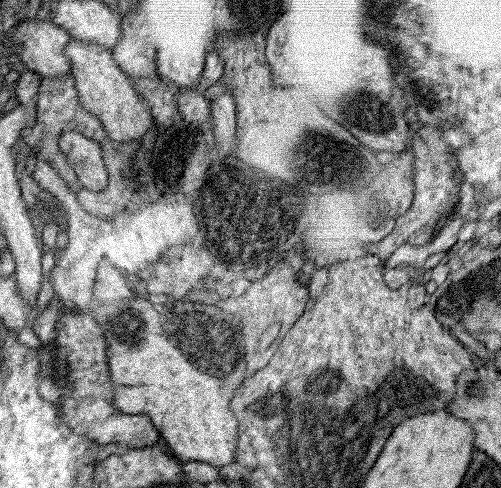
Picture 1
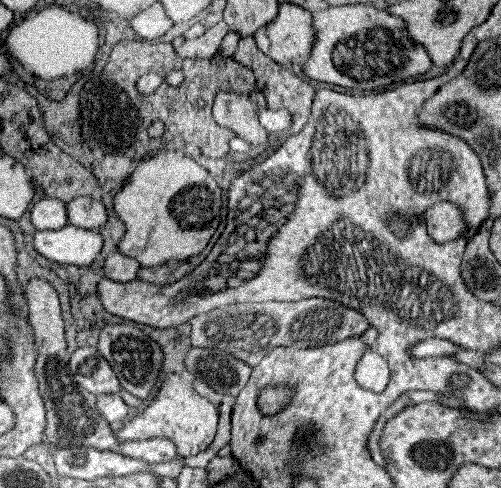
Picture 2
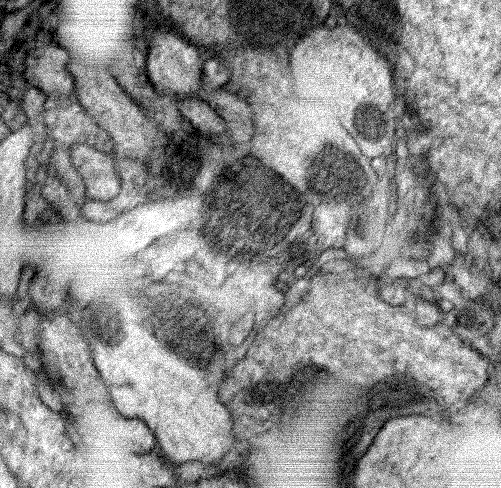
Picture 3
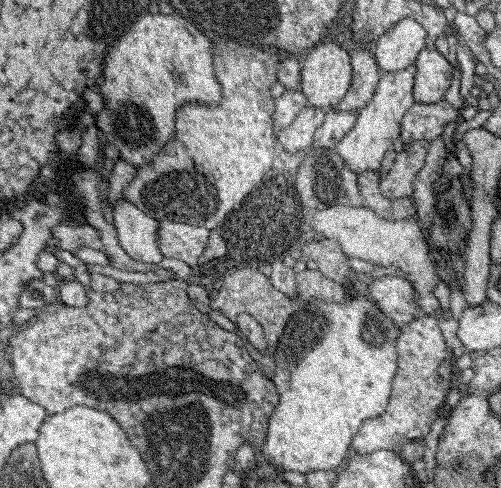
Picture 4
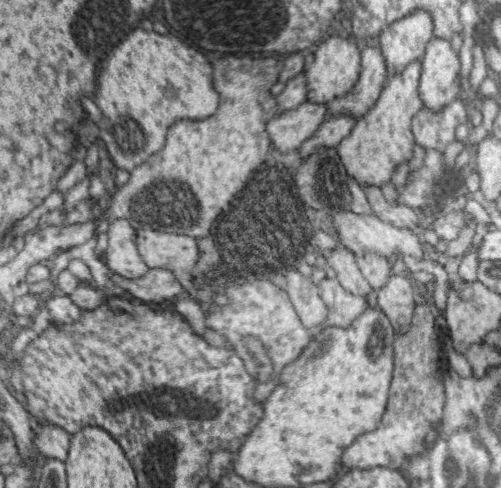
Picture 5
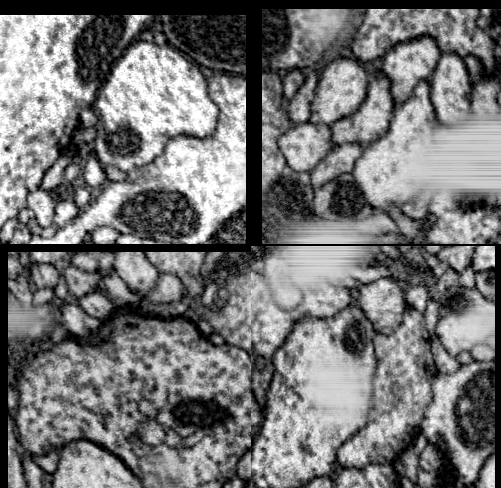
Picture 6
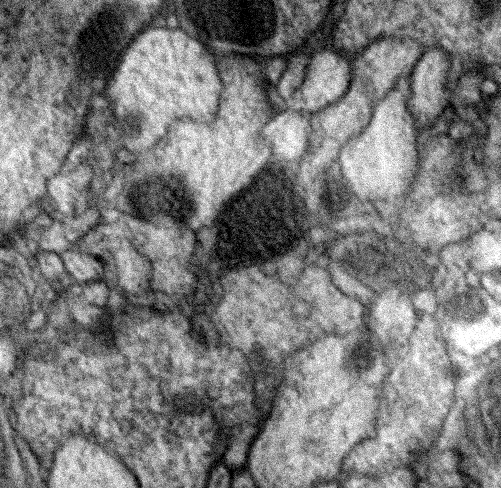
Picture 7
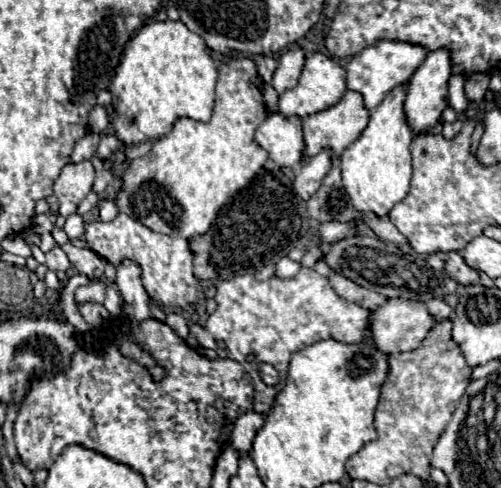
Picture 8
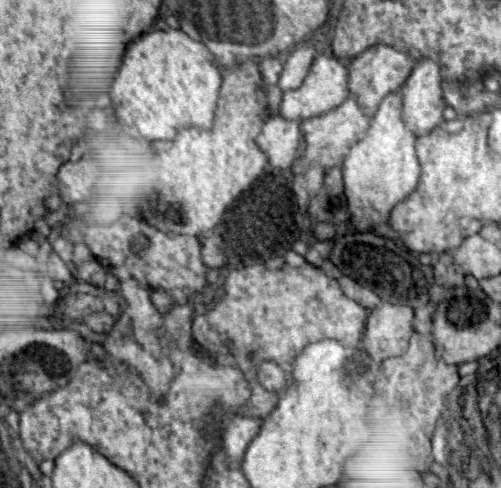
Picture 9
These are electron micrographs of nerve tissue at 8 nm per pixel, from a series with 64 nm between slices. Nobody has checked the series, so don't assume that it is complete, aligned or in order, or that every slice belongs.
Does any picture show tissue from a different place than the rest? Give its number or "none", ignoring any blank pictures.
2

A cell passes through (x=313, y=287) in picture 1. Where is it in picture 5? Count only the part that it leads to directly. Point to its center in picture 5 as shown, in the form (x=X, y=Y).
(x=189, y=308)

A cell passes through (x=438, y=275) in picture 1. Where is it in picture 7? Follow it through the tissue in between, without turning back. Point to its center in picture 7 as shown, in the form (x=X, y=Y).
(x=51, y=266)

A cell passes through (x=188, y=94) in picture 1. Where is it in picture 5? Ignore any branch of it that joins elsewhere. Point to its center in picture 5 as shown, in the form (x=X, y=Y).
(x=292, y=129)

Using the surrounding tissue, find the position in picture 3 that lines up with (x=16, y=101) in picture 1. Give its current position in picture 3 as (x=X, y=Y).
(x=24, y=118)

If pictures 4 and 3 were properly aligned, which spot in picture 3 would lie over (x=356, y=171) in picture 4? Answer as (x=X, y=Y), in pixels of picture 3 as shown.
(x=146, y=169)

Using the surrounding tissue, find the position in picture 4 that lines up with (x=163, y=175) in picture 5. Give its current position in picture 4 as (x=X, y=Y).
(x=177, y=170)

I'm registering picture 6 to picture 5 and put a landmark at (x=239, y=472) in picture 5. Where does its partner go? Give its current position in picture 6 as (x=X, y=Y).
(x=253, y=472)

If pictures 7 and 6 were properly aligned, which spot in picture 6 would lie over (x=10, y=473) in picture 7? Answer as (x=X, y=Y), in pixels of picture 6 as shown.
(x=12, y=484)

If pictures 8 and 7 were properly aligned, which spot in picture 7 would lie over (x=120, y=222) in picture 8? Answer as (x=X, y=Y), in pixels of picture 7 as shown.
(x=122, y=222)

